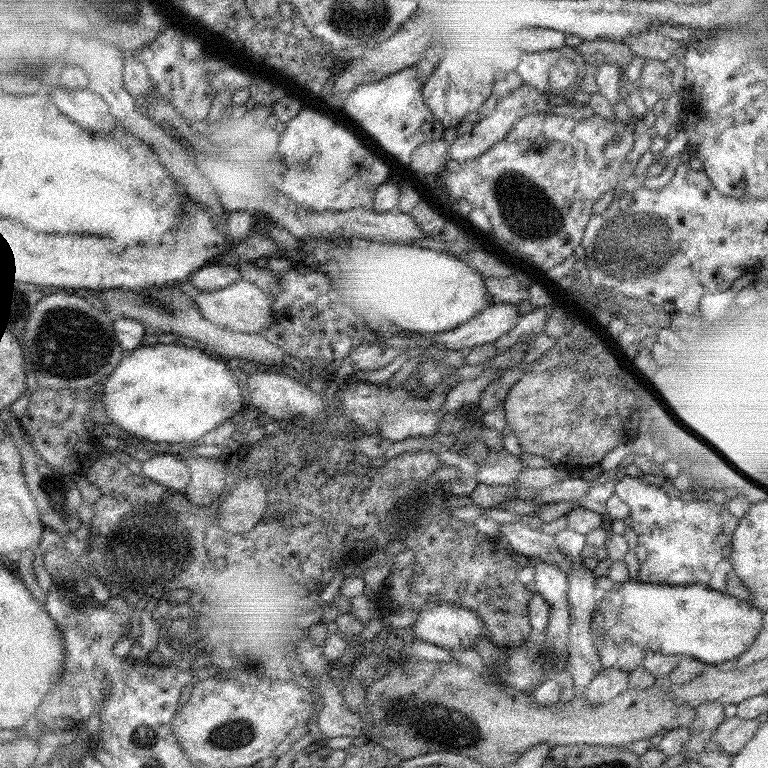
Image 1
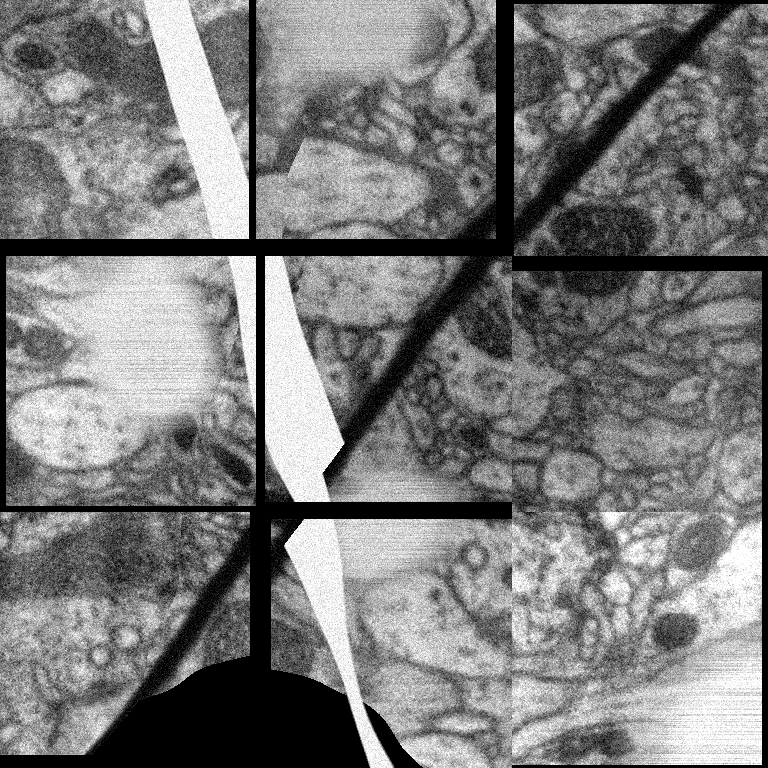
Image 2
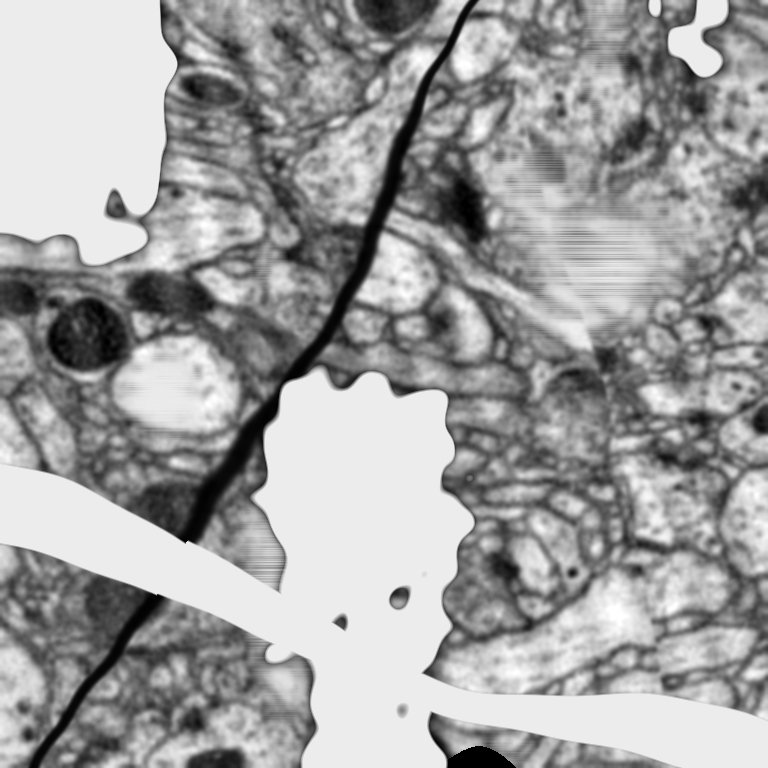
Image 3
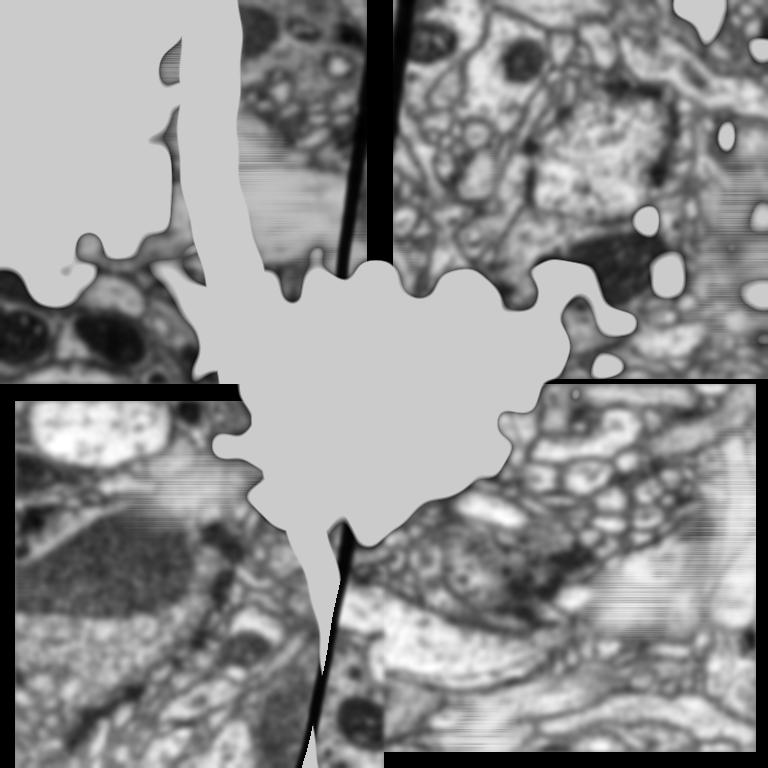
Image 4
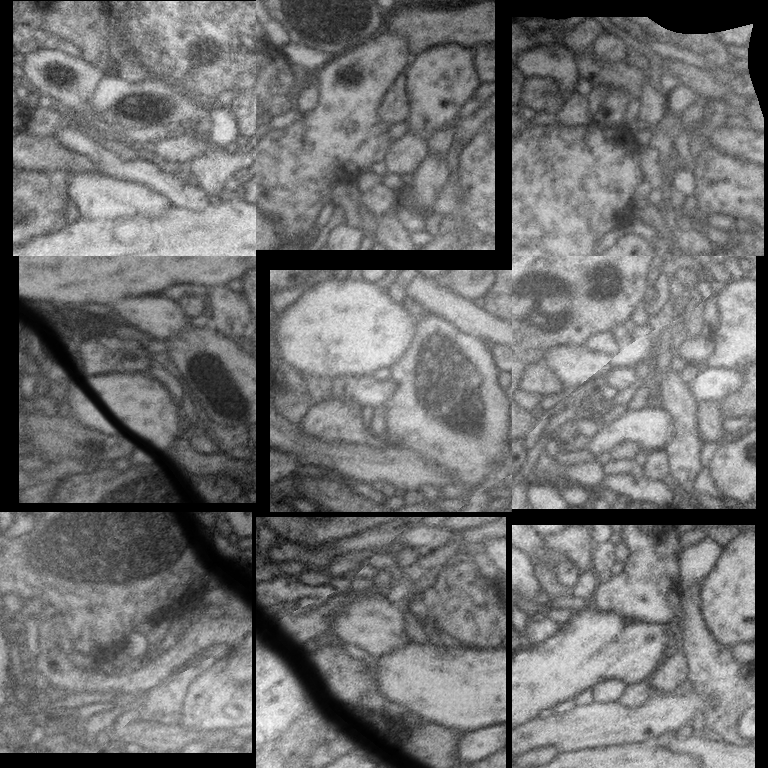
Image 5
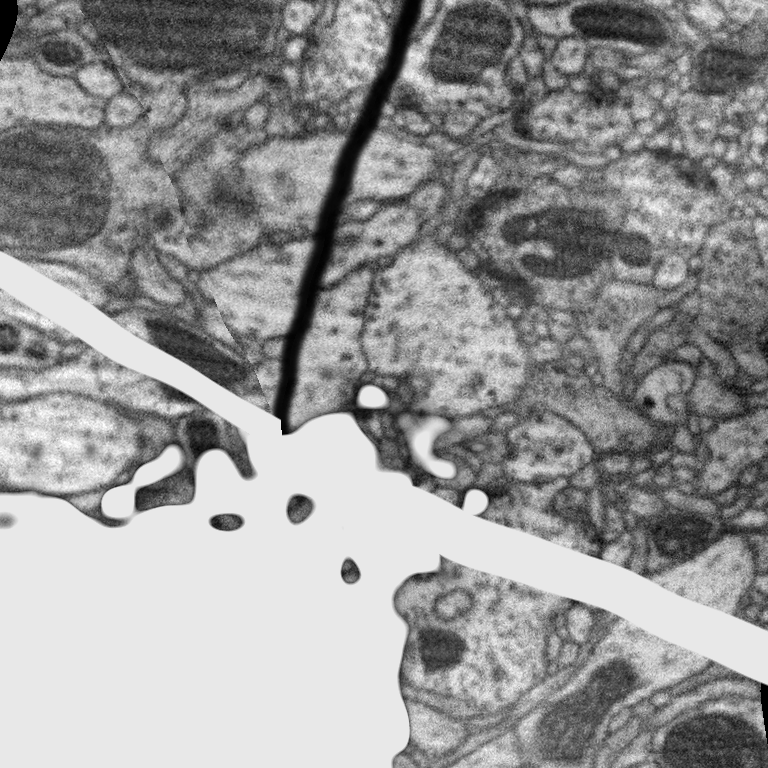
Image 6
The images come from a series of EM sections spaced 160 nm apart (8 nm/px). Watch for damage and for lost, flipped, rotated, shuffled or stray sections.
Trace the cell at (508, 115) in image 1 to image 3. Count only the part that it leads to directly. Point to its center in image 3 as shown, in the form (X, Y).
(484, 118)

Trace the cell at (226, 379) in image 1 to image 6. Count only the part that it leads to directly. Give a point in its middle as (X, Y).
(57, 445)

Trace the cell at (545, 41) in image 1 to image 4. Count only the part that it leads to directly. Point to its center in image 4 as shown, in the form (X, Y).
(601, 41)

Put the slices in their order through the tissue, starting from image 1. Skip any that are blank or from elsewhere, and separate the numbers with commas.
1, 3, 5, 4, 2, 6

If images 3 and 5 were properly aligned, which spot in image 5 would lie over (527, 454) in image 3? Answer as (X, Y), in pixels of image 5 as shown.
(520, 461)

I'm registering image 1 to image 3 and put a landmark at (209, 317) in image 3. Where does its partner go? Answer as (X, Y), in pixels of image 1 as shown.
(188, 331)

